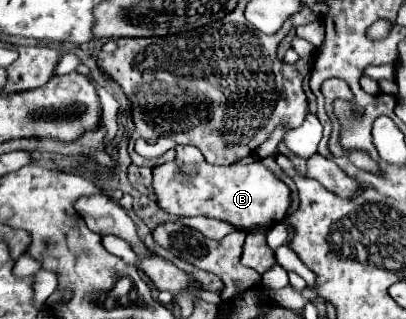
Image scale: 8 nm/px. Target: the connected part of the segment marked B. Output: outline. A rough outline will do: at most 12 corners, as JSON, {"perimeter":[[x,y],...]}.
{"perimeter":[[177,145],[153,167],[159,209],[243,231],[287,217],[291,189],[265,165],[203,161]]}

